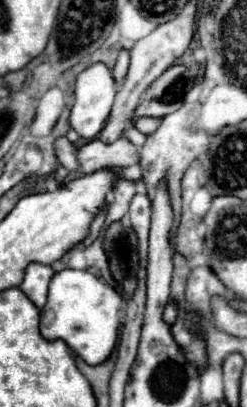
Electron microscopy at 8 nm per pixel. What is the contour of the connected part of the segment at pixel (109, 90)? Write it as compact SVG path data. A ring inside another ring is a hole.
M95 63L79 73L75 85L75 105L69 117L69 125L79 133L79 137L91 141L101 133L115 93L115 81L103 63Z

